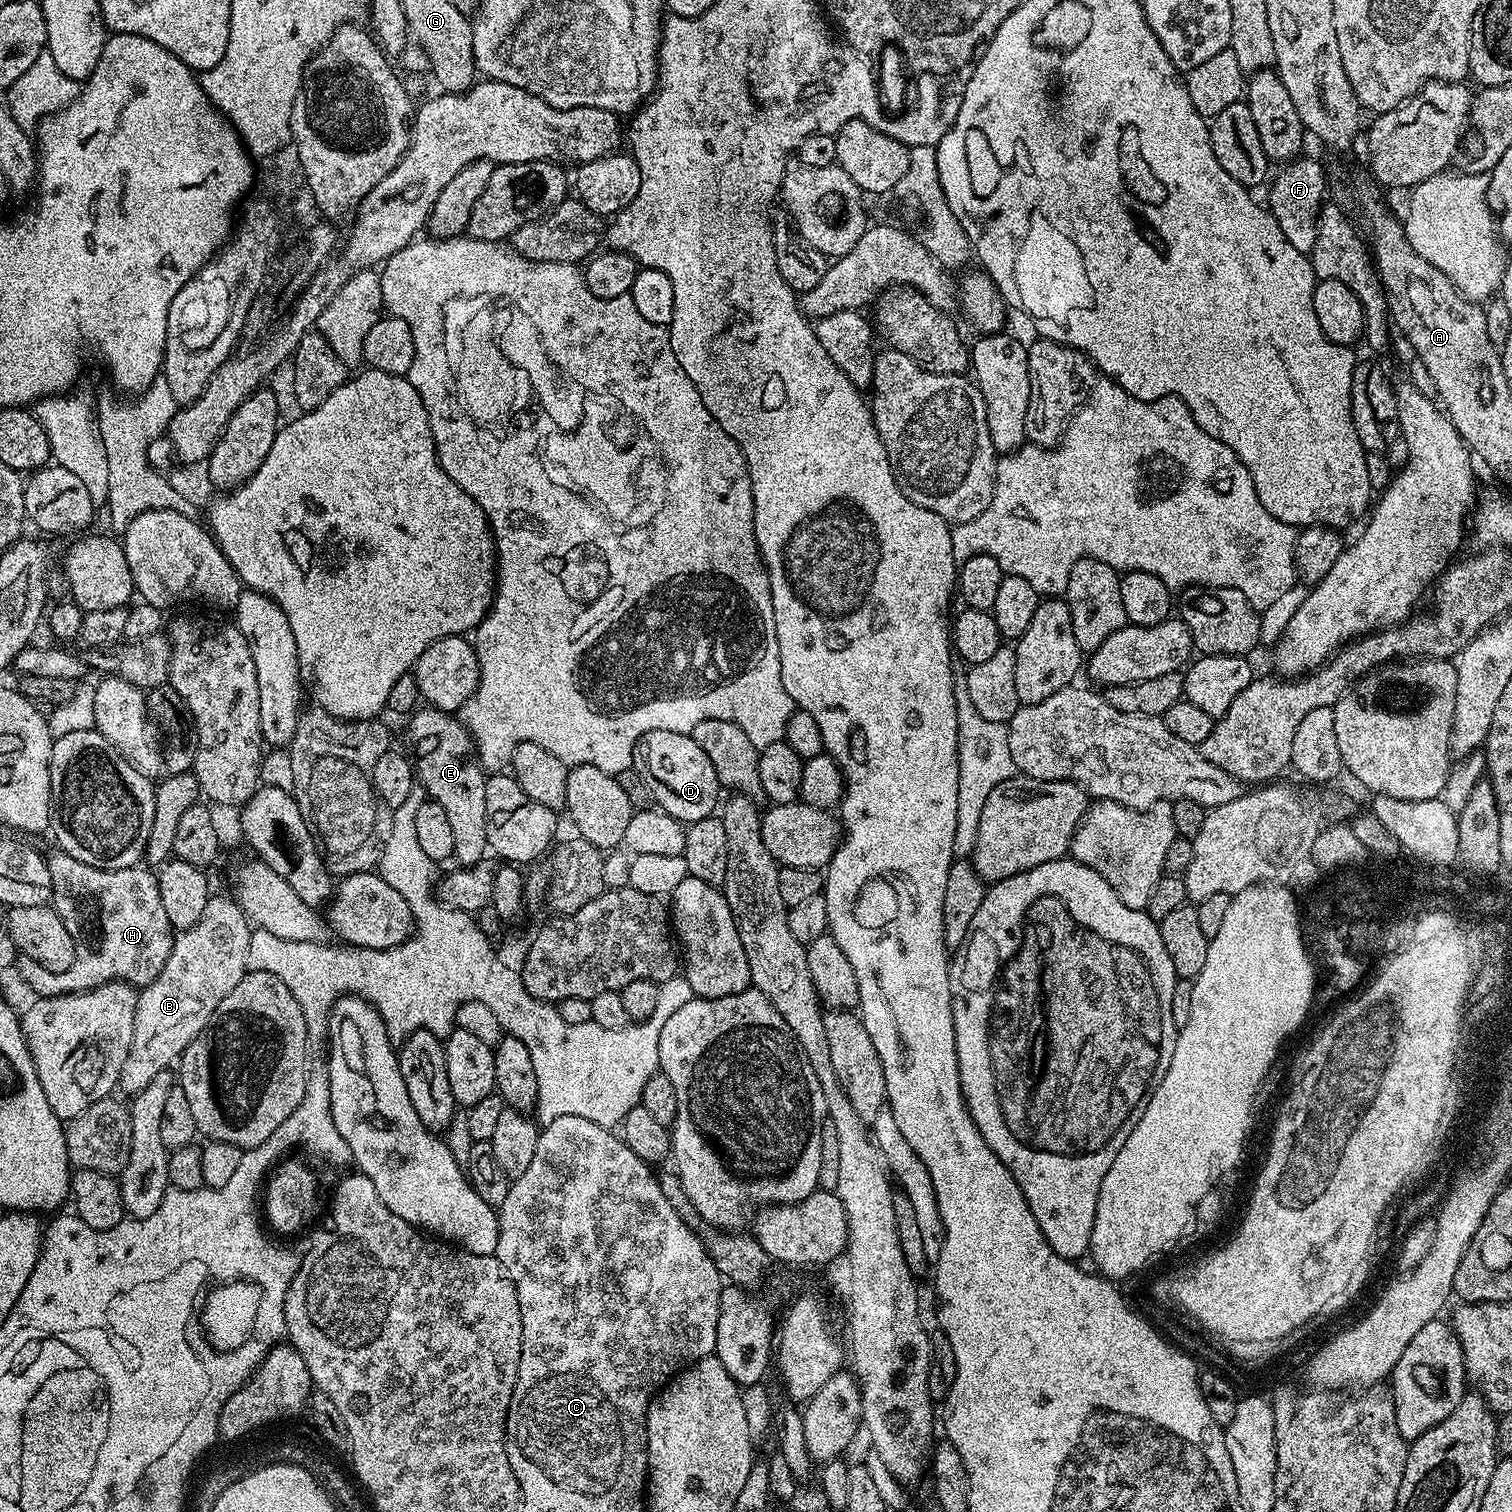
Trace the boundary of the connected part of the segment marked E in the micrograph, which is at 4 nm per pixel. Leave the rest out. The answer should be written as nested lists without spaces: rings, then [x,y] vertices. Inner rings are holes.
[[[427,706],[411,713],[409,720],[412,721],[408,724],[408,736],[412,739],[411,755],[414,757],[414,771],[419,787],[426,793],[427,799],[442,806],[450,822],[455,863],[472,868],[490,852],[486,838],[486,772],[476,755],[472,733],[453,713],[440,712]]]

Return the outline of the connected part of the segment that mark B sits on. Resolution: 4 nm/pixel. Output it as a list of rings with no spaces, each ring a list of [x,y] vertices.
[[[209,895],[202,918],[172,941],[172,953],[162,966],[162,974],[154,982],[139,989],[134,1010],[134,1038],[130,1042],[130,1054],[122,1062],[122,1074],[118,1085],[128,1098],[134,1097],[158,1074],[169,1071],[184,1055],[185,1050],[202,1034],[210,1022],[218,1002],[242,982],[248,971],[246,950],[250,950],[250,938],[254,928],[235,899]]]

